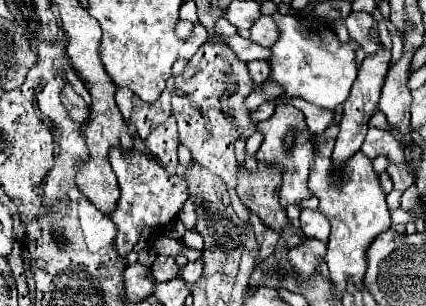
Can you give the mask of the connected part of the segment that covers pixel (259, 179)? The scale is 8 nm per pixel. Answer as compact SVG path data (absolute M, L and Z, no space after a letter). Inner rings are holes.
M259 163L259 169L255 173L249 173L245 169L239 171L239 199L251 213L259 215L259 219L277 233L281 233L287 225L287 215L279 205L279 185L281 173L265 163Z

